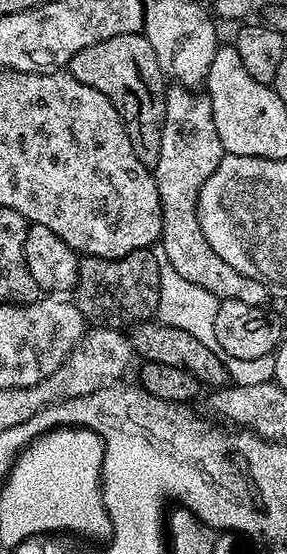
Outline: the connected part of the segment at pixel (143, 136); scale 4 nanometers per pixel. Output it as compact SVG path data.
M145 34L108 37L108 41L88 45L72 57L68 70L72 77L76 77L76 81L92 85L92 89L104 93L104 97L112 101L116 113L120 113L124 121L128 141L132 141L136 157L145 167L153 168L154 162L160 157L168 83Z

